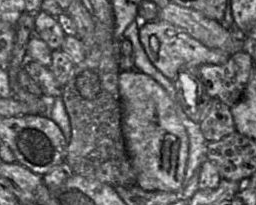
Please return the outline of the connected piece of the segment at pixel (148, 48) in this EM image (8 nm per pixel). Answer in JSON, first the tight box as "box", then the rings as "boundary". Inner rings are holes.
{"box":[139,20,231,80],"boundary":[[[161,20],[141,23],[139,39],[151,63],[169,80],[176,79],[180,70],[199,68],[203,64],[223,64],[231,56],[225,51],[204,46],[182,28]]]}

